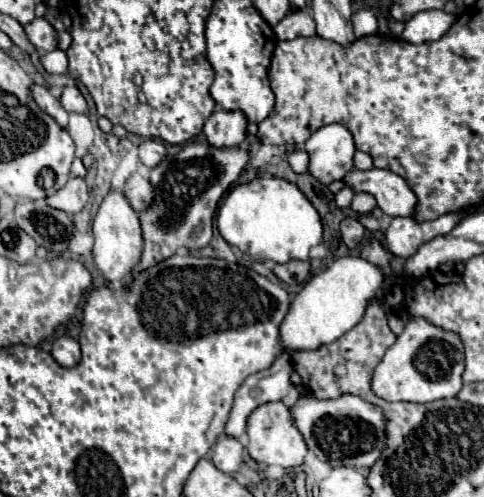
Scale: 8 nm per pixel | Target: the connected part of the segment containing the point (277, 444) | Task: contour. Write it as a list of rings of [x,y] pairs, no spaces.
[[[268,402],[258,406],[248,418],[248,454],[264,464],[280,464],[284,468],[294,468],[304,462],[308,452],[300,430],[292,424],[292,414],[282,402]]]

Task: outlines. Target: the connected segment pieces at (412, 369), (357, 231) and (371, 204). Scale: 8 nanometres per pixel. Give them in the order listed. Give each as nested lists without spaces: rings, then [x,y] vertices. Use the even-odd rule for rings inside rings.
[[[416,316],[406,318],[404,332],[386,350],[382,362],[374,370],[372,392],[386,402],[434,402],[454,398],[462,388],[464,344],[458,334],[434,326]]]
[[[344,218],[340,222],[340,234],[342,234],[342,240],[346,242],[346,246],[350,250],[354,250],[354,248],[360,248],[360,244],[364,240],[364,226],[356,218]]]
[[[358,192],[358,194],[354,194],[354,200],[352,200],[350,208],[358,214],[370,214],[372,208],[376,208],[376,200],[366,192]]]

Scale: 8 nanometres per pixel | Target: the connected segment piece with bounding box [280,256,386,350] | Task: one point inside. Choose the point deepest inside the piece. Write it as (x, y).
(335, 300)

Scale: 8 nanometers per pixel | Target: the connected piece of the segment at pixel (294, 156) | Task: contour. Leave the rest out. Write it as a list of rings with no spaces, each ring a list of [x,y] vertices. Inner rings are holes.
[[[296,150],[288,156],[288,164],[296,174],[304,174],[308,170],[308,154],[304,150]]]

